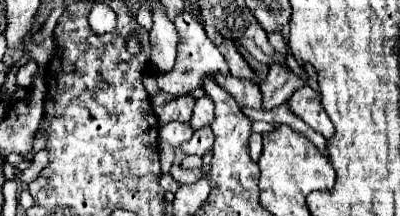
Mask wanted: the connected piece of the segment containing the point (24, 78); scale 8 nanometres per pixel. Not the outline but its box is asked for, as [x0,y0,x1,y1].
[16,60,38,89]

